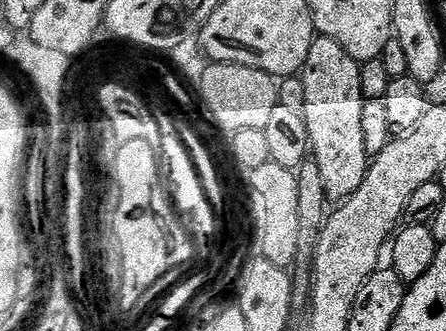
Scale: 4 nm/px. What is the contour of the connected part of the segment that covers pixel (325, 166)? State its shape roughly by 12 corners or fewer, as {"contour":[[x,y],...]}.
{"contour":[[315,36],[300,74],[310,152],[341,203],[364,183],[361,64]]}

